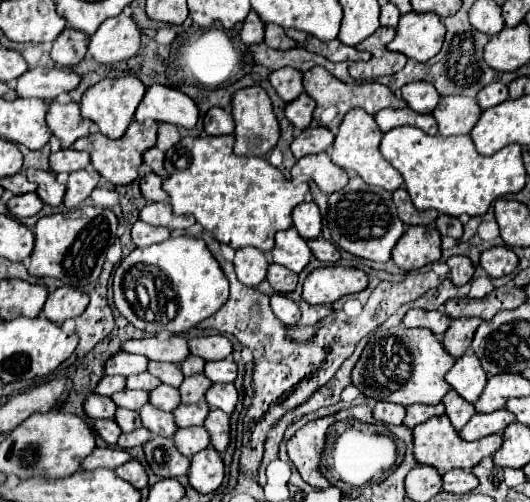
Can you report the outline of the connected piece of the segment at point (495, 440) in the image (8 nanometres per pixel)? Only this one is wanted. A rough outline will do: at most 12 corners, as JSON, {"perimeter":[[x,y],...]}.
{"perimeter":[[449,418],[413,428],[415,460],[471,470],[503,444],[501,434],[463,440]]}

